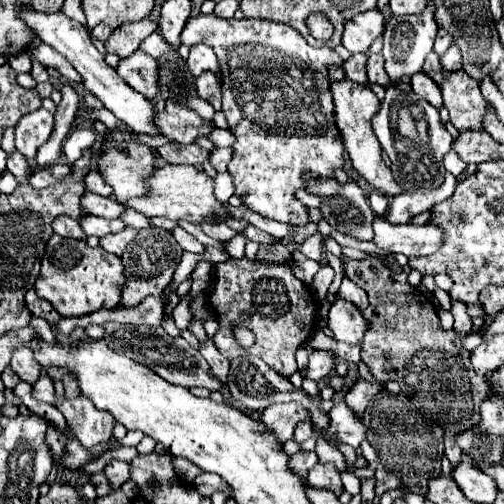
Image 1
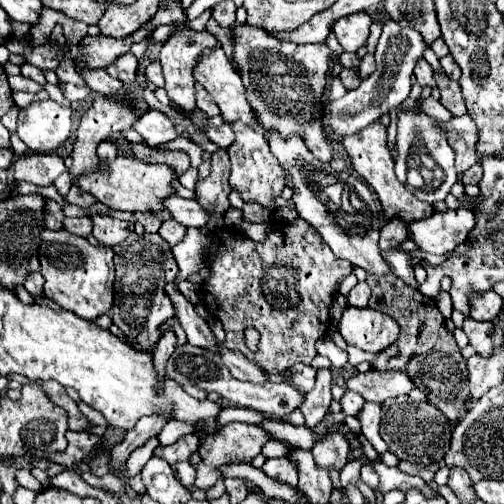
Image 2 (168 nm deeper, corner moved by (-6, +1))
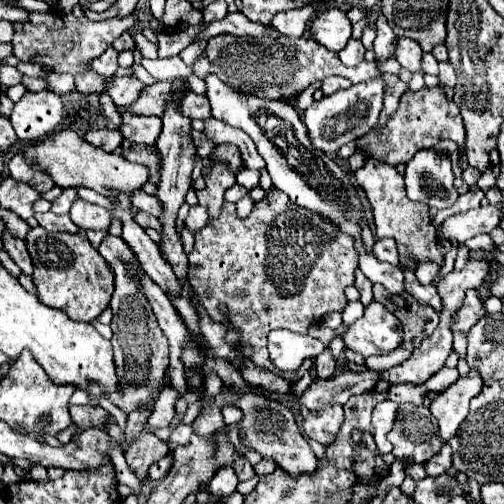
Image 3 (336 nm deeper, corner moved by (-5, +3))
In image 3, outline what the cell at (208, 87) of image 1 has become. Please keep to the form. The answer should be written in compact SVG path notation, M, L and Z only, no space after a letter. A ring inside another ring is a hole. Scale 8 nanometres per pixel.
M187 92L187 96L183 96L177 112L189 120L207 120L211 116L209 100L195 92Z

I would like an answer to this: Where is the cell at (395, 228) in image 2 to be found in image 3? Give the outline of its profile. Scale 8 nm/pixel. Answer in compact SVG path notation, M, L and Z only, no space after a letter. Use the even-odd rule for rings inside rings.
M377 240L377 242L375 242L375 248L373 248L373 254L375 254L375 258L381 260L381 262L399 264L397 248L395 248L395 242L393 242L393 240Z

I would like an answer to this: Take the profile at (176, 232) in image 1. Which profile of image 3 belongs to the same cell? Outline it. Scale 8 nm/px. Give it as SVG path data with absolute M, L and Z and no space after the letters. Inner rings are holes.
M139 212L139 214L135 214L133 218L135 218L135 222L137 222L137 224L139 224L143 230L147 230L147 228L153 228L153 230L157 230L157 232L159 232L159 228L161 228L159 220L157 220L155 216L151 216L151 214Z

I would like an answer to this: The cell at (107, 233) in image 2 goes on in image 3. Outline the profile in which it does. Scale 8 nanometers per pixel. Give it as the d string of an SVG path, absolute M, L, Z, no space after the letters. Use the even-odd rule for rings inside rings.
M81 198L75 200L75 204L69 210L69 216L81 230L103 230L103 232L107 232L109 224L111 224L109 210L105 210L97 204L85 202Z

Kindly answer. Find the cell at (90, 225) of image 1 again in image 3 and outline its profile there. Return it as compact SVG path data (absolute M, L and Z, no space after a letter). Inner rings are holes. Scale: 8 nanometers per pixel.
M45 212L45 214L35 214L39 226L43 226L49 232L79 232L79 228L73 224L73 220L69 218L69 214L63 216L55 216L53 212Z

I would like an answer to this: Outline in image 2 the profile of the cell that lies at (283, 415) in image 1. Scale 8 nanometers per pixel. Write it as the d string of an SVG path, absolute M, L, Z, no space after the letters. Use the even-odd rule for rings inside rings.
M242 422L226 424L224 430L220 430L220 434L216 434L216 438L208 438L208 442L204 442L204 446L200 446L202 462L196 468L196 488L206 490L206 488L214 486L216 480L220 480L218 468L222 464L250 462L254 456L258 456L262 452L264 444L270 440L272 440L272 434L268 434L262 426L250 426L250 424L242 424Z

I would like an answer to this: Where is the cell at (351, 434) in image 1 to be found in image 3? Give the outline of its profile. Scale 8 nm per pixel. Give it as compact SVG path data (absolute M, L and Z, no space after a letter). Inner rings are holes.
M385 400L379 404L373 412L373 426L375 426L375 444L381 454L389 454L393 450L393 444L387 440L387 434L393 430L393 422L397 416L397 404L391 400Z

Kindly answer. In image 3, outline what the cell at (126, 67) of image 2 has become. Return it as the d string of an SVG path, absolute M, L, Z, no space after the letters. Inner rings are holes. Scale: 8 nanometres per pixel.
M109 48L103 56L99 56L99 58L95 58L93 62L91 62L91 68L99 74L99 76L103 76L103 78L111 78L113 74L115 74L115 70L117 70L117 52L115 52L115 48Z

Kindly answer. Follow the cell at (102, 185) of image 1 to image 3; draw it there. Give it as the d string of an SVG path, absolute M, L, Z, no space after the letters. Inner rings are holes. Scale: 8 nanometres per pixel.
M89 130L85 140L95 148L119 148L123 136L117 130Z

